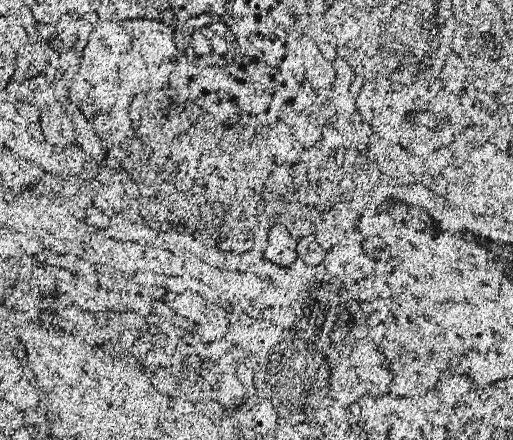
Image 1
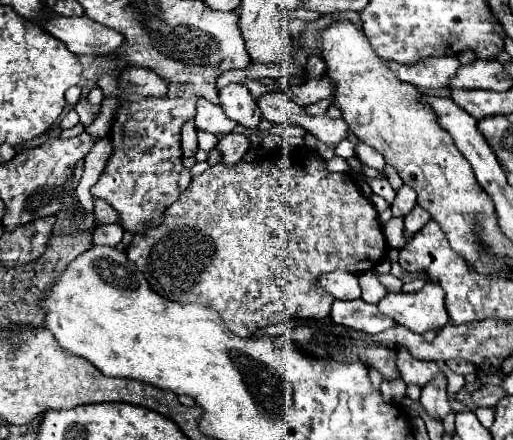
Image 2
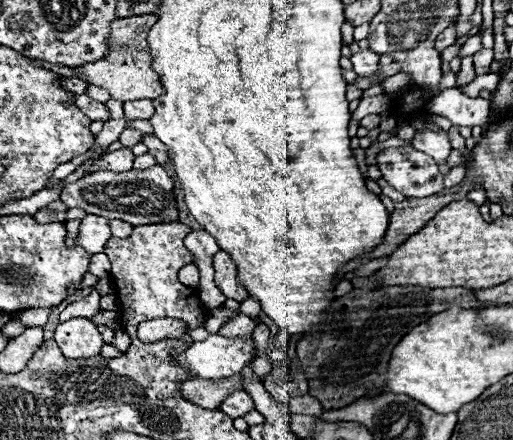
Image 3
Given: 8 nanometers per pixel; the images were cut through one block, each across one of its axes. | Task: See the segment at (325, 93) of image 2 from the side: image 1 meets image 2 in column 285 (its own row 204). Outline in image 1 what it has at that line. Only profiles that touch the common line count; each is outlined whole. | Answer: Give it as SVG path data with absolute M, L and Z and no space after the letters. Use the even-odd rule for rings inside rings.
M88 204L88 206L86 206L86 222L92 224L92 226L98 226L98 224L108 226L108 224L110 224L110 218L108 218L104 212L100 212L98 208L94 208L92 204Z

